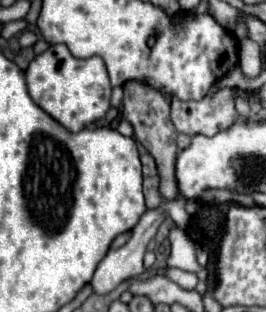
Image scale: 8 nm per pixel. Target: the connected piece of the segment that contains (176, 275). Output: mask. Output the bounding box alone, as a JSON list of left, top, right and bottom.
[166,268,198,290]

